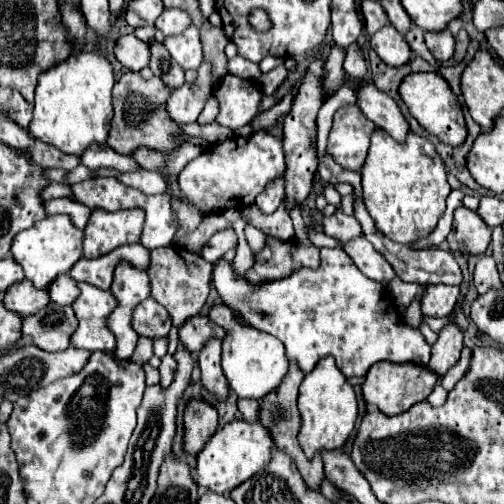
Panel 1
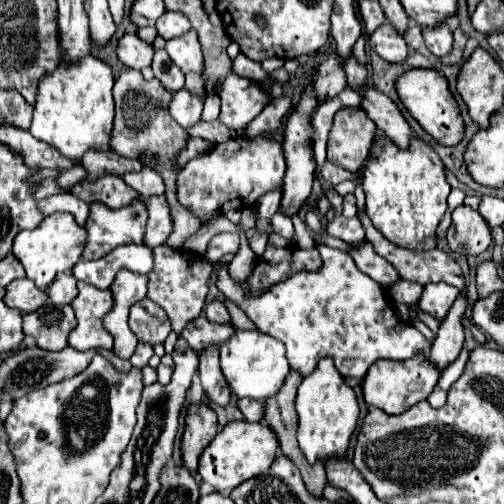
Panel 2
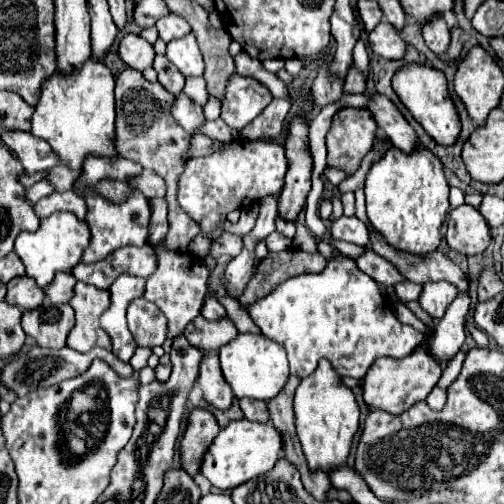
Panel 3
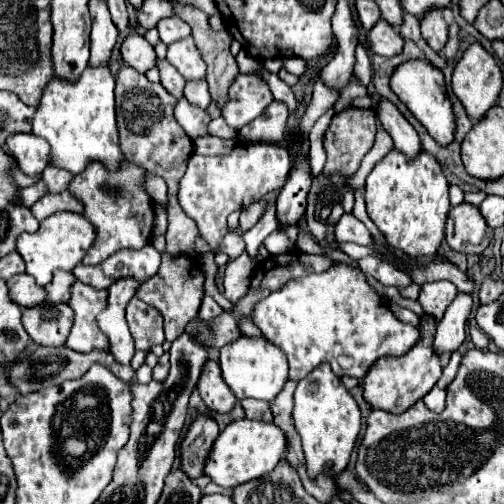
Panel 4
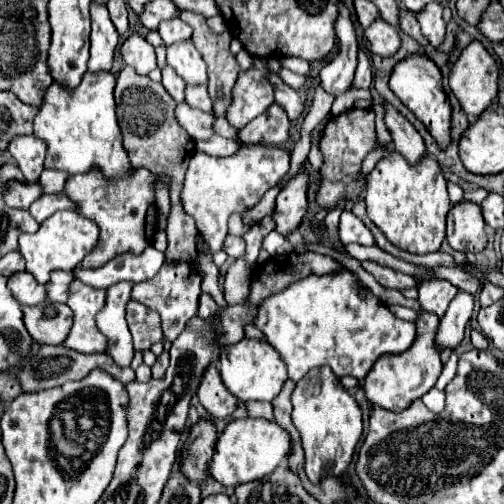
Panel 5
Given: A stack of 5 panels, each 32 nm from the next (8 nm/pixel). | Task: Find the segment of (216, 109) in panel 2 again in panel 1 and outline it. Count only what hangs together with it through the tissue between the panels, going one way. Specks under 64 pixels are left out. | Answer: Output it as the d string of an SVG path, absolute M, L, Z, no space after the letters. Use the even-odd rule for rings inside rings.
M210 98L206 102L206 106L204 106L204 110L198 116L198 124L210 124L210 122L214 122L216 114L218 114L218 102L214 98Z

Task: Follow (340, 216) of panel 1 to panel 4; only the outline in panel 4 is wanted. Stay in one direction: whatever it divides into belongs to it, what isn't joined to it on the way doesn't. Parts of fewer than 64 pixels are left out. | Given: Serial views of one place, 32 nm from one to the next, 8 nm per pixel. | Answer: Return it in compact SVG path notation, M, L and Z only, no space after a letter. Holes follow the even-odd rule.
M342 214L342 218L334 224L334 238L338 242L356 242L362 246L372 246L372 236L368 228L354 214Z

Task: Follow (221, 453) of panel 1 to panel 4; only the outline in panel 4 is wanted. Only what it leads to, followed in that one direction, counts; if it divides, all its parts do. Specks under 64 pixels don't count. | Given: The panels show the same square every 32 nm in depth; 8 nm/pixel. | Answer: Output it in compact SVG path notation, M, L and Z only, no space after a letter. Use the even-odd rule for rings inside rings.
M248 418L234 420L218 434L206 458L204 474L222 488L236 488L238 484L250 482L254 478L272 472L274 466L284 458L284 454L286 454L286 436L276 424Z

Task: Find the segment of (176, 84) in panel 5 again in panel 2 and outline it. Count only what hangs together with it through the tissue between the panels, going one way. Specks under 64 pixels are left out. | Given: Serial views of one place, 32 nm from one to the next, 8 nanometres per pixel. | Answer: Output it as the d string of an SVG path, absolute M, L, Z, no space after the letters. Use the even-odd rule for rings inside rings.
M154 50L154 58L152 58L150 66L152 66L154 76L170 92L176 92L176 90L180 90L184 86L184 74L182 74L182 70L170 60L170 56L166 54L166 50Z

